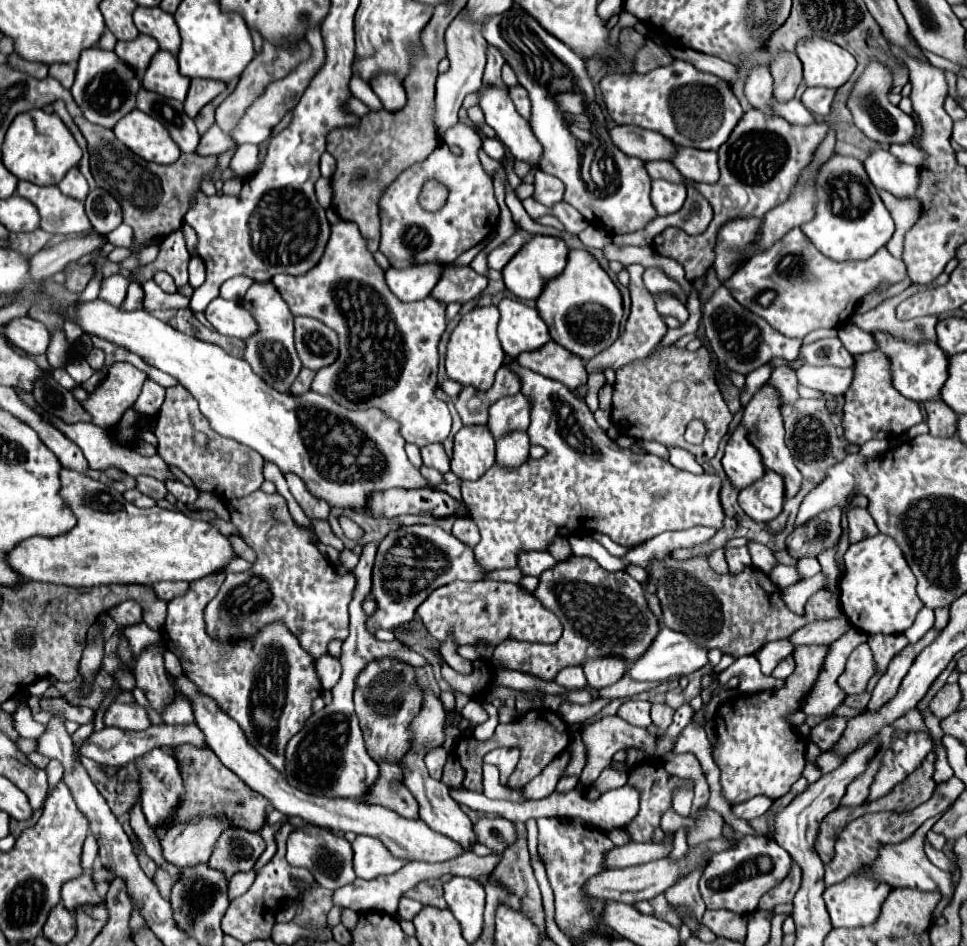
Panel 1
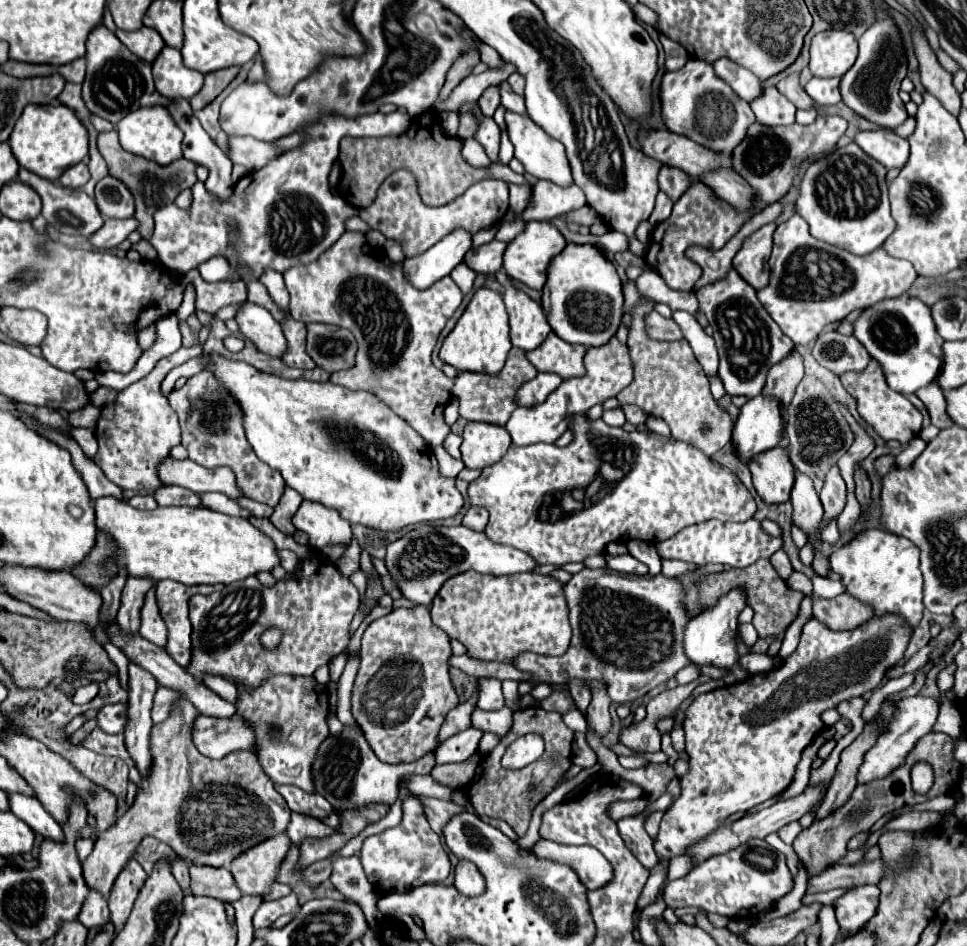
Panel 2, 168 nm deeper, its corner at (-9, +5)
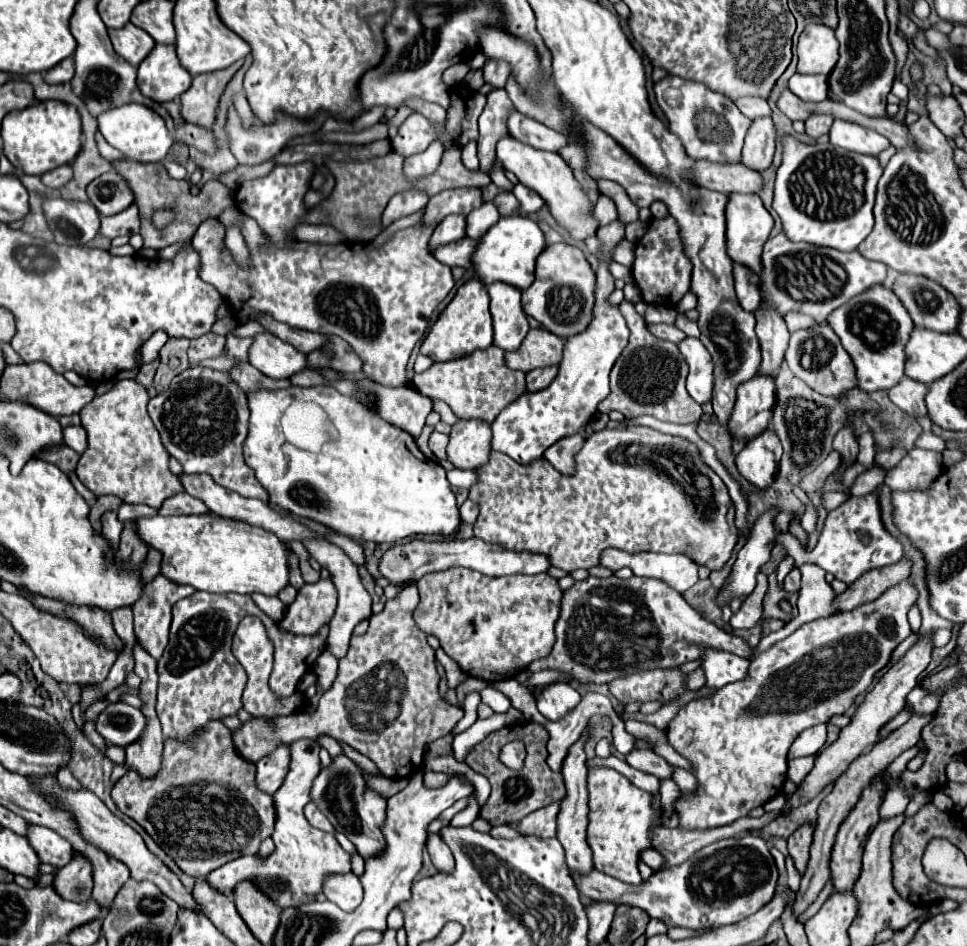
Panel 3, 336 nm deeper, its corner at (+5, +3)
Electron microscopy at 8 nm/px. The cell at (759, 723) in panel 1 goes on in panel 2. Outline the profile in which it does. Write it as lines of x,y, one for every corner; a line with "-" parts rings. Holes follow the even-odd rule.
886,615
882,619
872,617
868,623
852,631
830,631
820,621
812,619
804,625
798,649
790,657
786,657
778,669
758,673
740,683
696,697
686,709
684,721
690,771
680,779
682,795
664,813
660,833
654,839
656,855
660,859
682,855
686,847
722,827
728,815
746,811
762,801
780,795
792,783
796,765
802,759
802,751
824,729
820,713
834,709
844,699
876,689
884,679
884,671
902,659
910,635
912,631
904,623
900,623
900,617
896,619
894,615

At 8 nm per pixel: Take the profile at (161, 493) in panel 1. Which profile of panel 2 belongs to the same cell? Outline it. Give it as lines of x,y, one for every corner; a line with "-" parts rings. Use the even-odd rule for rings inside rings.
160,485
154,491
154,499
162,507
168,507
168,505
192,505
192,507
198,507
200,505
200,497
194,491
188,491
184,487
176,487
176,485

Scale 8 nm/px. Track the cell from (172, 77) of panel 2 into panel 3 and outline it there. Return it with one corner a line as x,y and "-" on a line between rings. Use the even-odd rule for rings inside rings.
156,45
150,55
138,65
138,87
140,91
162,103
182,95
192,83
190,73
182,69
174,45

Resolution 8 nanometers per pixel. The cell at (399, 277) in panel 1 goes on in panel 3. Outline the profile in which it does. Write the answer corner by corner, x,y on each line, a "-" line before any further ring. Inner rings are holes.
446,217
446,221
440,221
434,229
428,249
434,251
438,245
458,241
462,237
466,237
466,217

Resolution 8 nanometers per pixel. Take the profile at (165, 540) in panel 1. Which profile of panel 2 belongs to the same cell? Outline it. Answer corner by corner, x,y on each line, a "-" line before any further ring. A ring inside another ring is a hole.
116,497
94,499
94,507
98,531
116,539
116,555
112,555
112,561
116,567
124,567
130,577
152,579
154,583
174,579
184,585
228,585
248,575
256,575
258,571
272,571
272,567
280,563
274,543
240,517
230,517
204,507
158,507
154,511
138,511
128,501

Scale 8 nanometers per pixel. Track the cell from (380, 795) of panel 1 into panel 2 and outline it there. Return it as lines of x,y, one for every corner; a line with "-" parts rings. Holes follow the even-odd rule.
420,795
418,797
422,801
422,807
424,807
424,813
426,813
426,819
428,823
432,825
432,829
442,837
442,827
450,821
452,815
464,811
464,807
456,805
456,803
448,803
448,801
440,801
440,799
432,799
432,797
424,797

